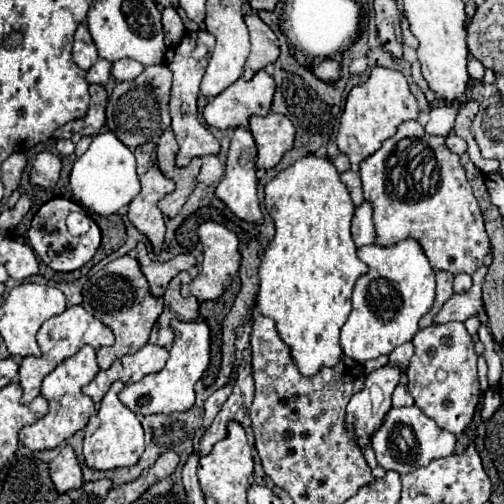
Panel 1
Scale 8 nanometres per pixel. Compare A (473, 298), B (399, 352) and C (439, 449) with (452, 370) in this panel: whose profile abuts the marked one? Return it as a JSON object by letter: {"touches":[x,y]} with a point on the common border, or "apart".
{"A":{"touches":[448,321]},"B":{"touches":[412,355]},"C":{"touches":[435,421]}}

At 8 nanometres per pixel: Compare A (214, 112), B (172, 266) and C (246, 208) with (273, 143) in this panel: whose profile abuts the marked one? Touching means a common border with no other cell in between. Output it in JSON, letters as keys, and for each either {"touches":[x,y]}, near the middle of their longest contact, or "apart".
{"A":{"touches":[256,115]},"B":"apart","C":{"touches":[256,147]}}

